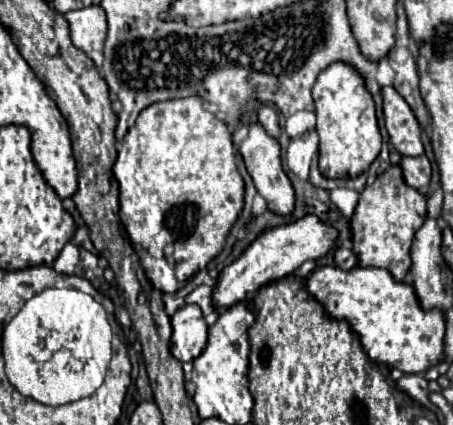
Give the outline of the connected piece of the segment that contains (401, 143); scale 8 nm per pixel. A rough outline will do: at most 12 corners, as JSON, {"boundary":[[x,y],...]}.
{"boundary":[[394,87],[382,89],[390,143],[424,155],[422,129]]}

